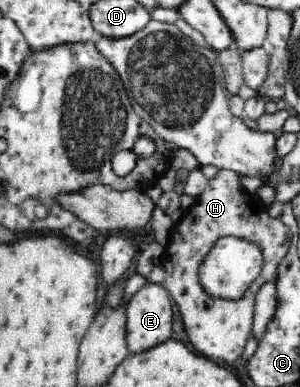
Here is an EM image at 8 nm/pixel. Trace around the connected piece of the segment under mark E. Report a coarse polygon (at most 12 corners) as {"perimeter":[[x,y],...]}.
{"perimeter":[[148,282],[127,306],[128,353],[173,333],[173,299]]}

